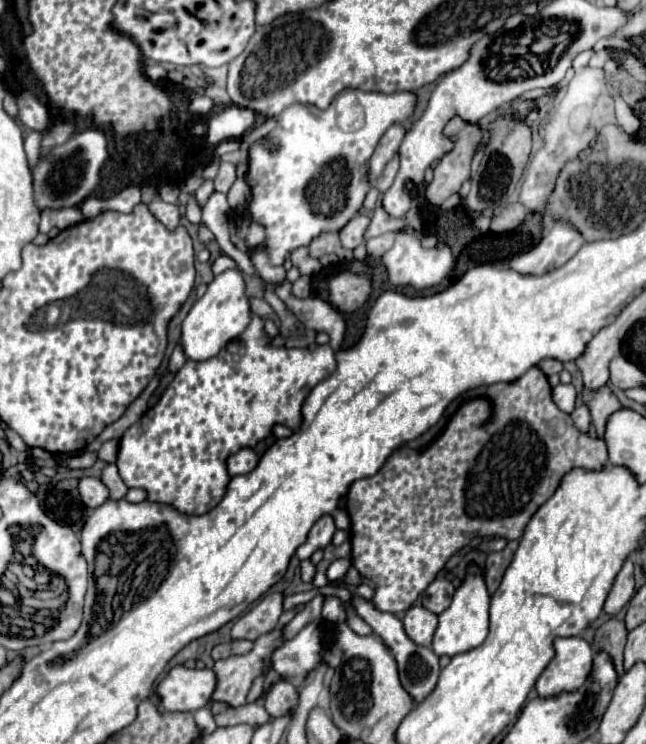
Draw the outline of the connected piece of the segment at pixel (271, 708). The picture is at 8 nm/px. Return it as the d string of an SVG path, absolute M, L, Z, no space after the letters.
M279 681L271 687L271 691L265 697L265 709L271 717L281 717L281 713L289 713L289 709L297 709L297 697L299 691L295 685L289 685L287 681Z

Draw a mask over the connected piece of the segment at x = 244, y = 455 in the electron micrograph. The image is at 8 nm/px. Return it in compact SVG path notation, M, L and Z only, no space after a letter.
M245 447L245 449L233 453L233 455L227 459L227 471L229 471L231 477L243 475L243 473L253 471L255 465L257 465L257 461L259 461L257 453L255 453L251 447Z

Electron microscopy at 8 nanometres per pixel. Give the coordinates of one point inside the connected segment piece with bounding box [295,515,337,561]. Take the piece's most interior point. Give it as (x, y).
(320, 535)

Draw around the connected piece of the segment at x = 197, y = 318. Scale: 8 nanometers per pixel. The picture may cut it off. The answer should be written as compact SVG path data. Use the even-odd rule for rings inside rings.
M227 269L209 283L205 295L195 301L181 327L183 351L189 359L205 361L209 357L215 357L233 337L241 335L247 329L251 321L251 305L245 291L245 279L237 269Z

